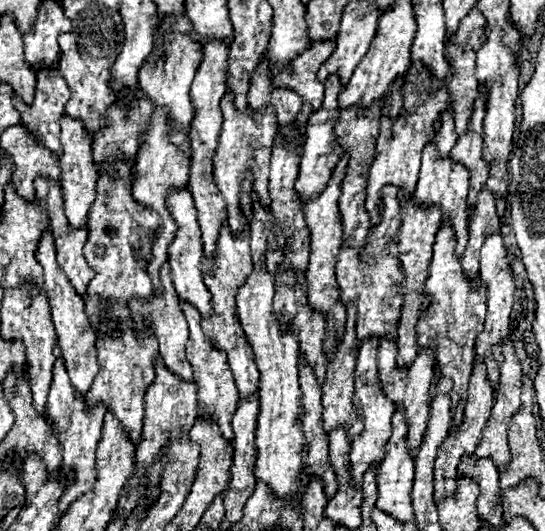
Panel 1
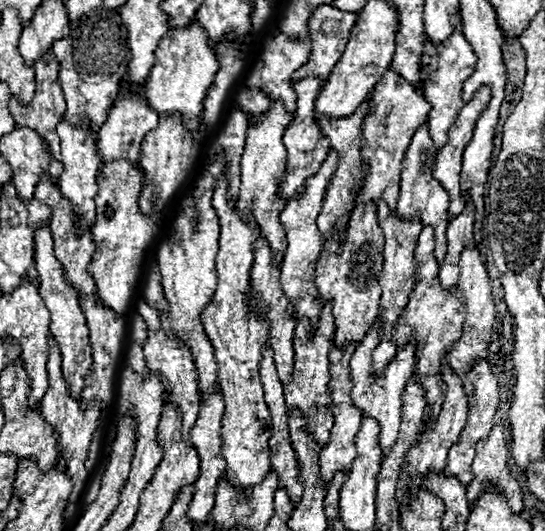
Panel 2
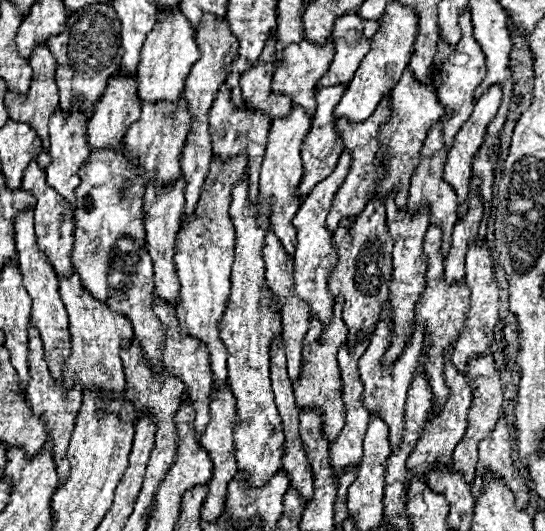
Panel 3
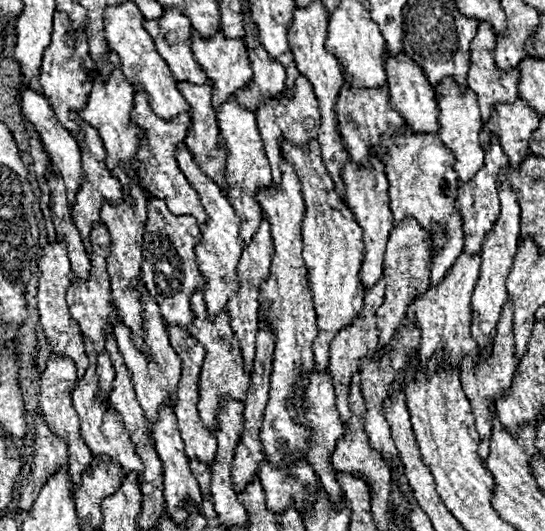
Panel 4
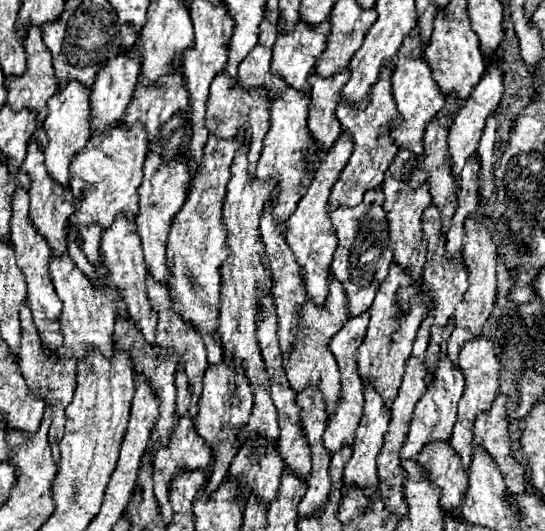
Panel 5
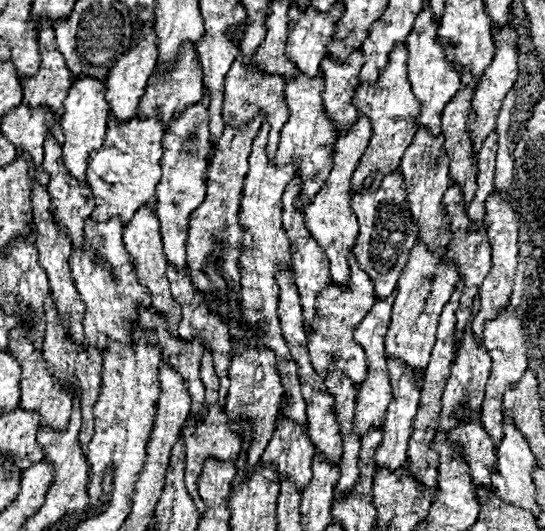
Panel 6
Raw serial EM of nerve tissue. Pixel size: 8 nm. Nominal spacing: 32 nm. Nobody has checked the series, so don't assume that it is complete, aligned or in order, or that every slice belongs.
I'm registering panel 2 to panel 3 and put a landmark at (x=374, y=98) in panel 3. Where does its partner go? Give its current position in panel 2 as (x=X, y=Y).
(x=358, y=91)

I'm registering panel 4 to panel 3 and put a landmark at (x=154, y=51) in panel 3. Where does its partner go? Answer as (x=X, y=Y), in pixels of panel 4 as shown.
(x=370, y=41)

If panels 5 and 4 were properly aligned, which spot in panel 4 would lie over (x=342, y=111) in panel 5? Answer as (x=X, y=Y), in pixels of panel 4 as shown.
(x=181, y=117)

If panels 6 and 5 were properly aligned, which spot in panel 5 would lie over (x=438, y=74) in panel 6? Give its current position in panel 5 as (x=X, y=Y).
(x=424, y=89)

